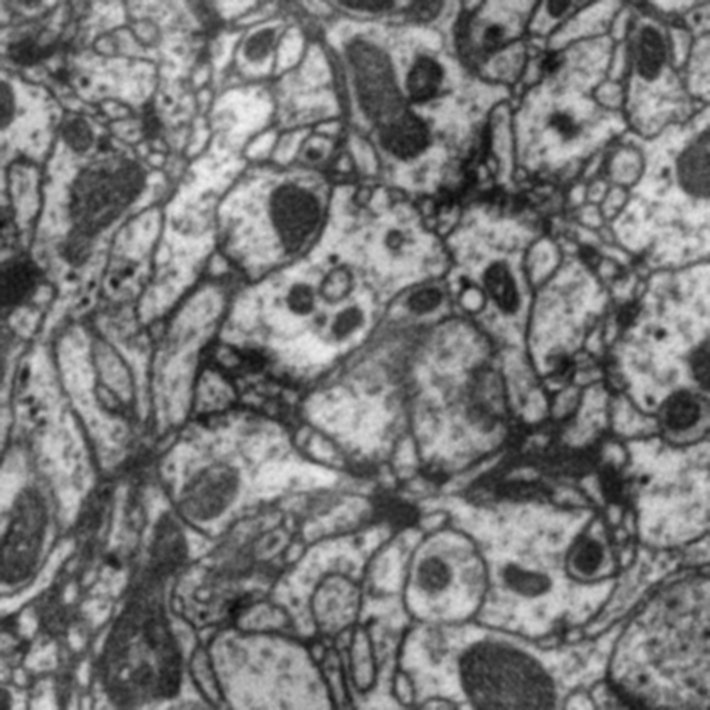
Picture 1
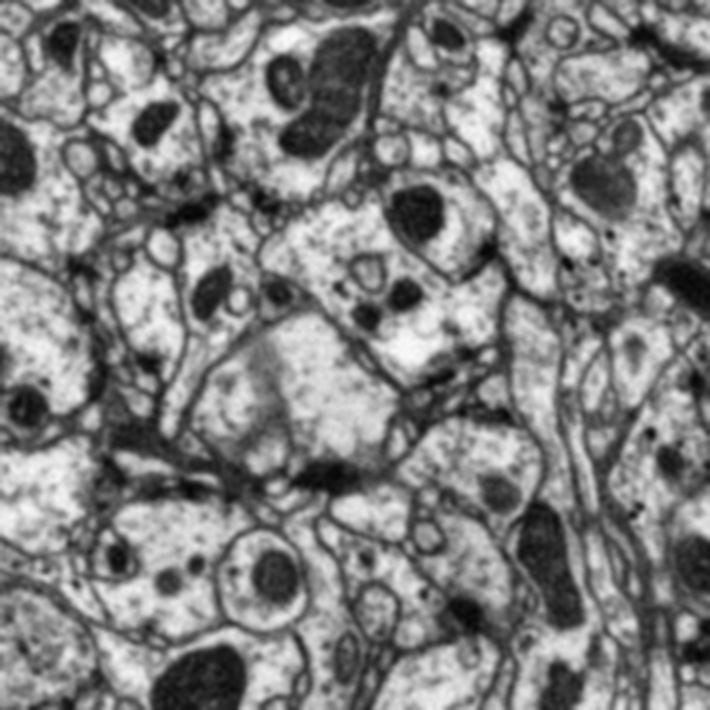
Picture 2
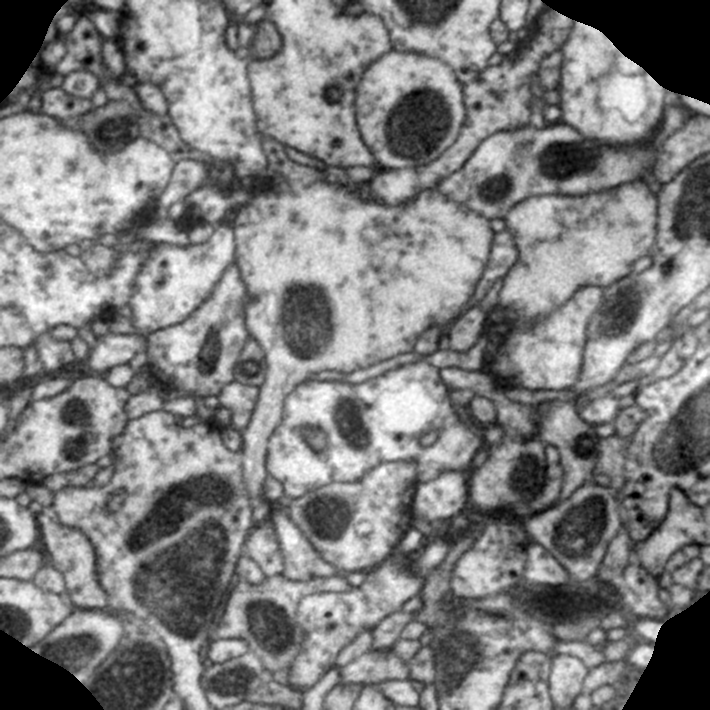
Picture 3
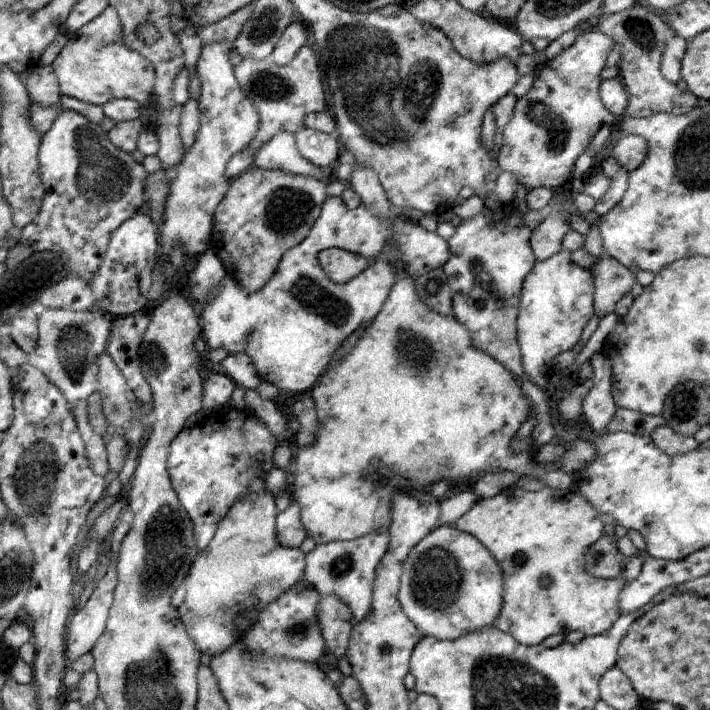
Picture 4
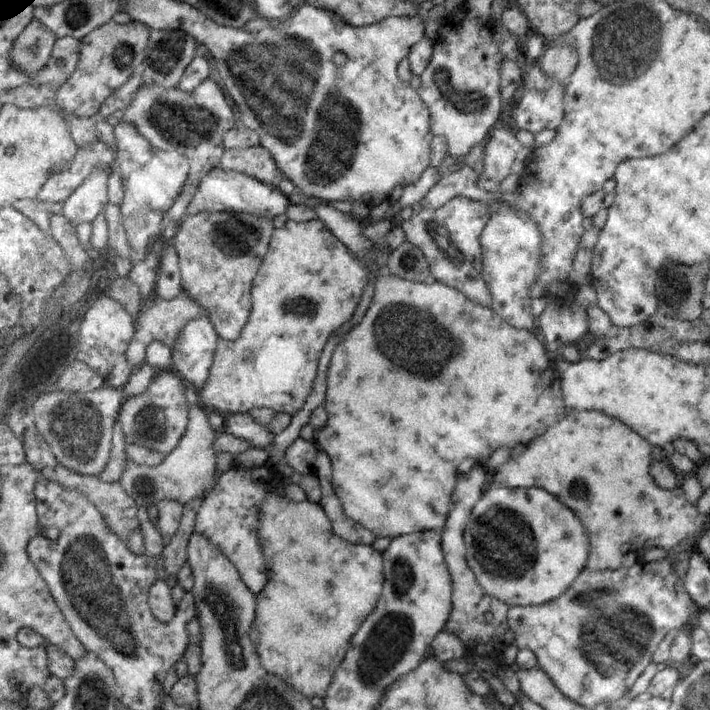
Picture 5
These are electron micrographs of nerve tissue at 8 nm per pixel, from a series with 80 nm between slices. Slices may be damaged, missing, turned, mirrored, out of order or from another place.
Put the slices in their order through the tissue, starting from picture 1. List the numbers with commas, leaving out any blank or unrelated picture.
1, 2, 4, 3, 5

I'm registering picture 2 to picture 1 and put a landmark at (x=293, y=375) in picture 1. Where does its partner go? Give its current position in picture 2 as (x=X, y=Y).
(x=416, y=375)

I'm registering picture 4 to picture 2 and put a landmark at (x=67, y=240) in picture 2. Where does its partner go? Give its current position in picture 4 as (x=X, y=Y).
(x=642, y=240)

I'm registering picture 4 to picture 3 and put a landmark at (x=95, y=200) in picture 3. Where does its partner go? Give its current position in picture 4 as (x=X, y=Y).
(x=657, y=331)

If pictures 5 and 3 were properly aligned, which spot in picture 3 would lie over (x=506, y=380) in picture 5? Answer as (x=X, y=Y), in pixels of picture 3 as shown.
(x=286, y=219)

